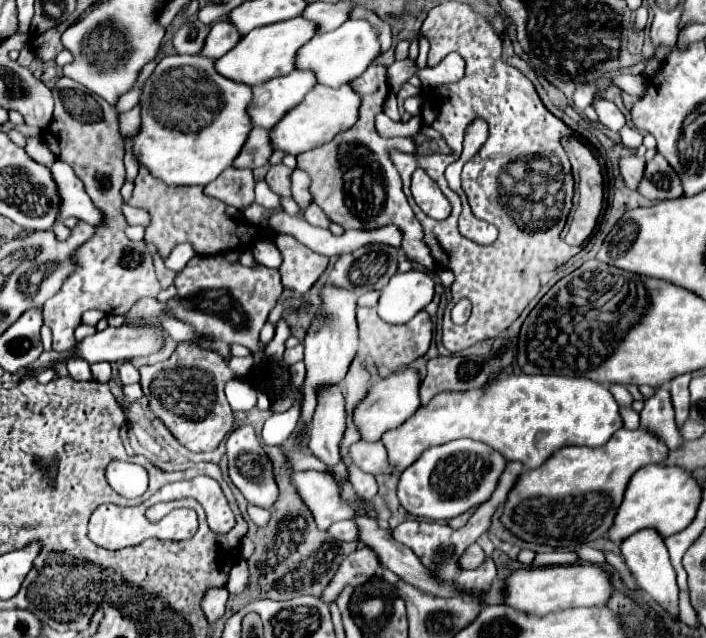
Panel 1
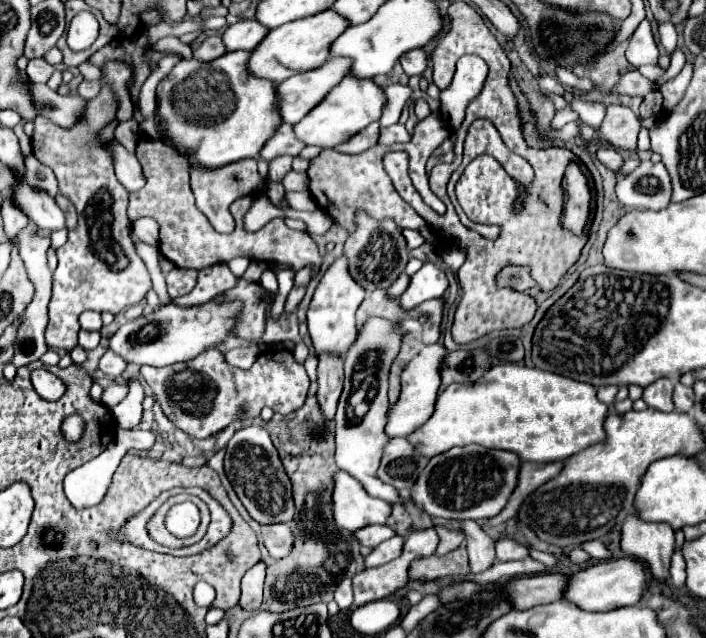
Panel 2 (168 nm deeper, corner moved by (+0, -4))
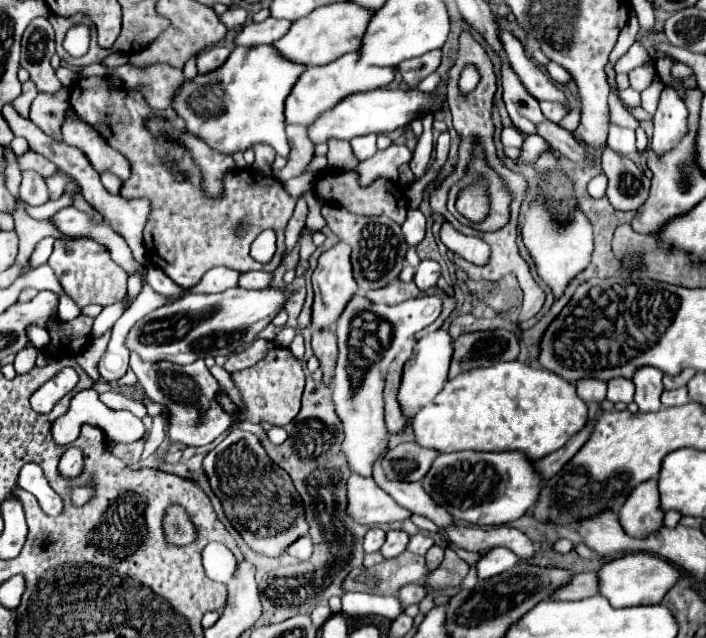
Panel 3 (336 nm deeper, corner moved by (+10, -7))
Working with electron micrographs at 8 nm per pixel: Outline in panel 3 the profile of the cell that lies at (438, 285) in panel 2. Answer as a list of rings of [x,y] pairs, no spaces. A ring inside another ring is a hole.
[[[422,260],[416,270],[414,282],[420,290],[428,290],[428,288],[436,286],[438,276],[440,276],[440,264],[436,260]]]

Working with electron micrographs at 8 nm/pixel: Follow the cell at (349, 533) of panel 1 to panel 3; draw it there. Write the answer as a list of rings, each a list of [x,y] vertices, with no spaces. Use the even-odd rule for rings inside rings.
[[[370,528],[366,538],[364,538],[364,550],[368,554],[372,554],[372,552],[378,552],[382,548],[382,544],[384,544],[384,530],[382,528]]]

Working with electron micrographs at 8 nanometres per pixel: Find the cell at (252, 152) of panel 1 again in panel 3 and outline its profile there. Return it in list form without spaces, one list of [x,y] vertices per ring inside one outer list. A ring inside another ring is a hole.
[[[286,126],[286,134],[290,140],[290,160],[281,170],[275,171],[275,178],[284,183],[288,179],[306,172],[310,160],[314,158],[314,142],[308,138],[308,130],[304,126]]]

